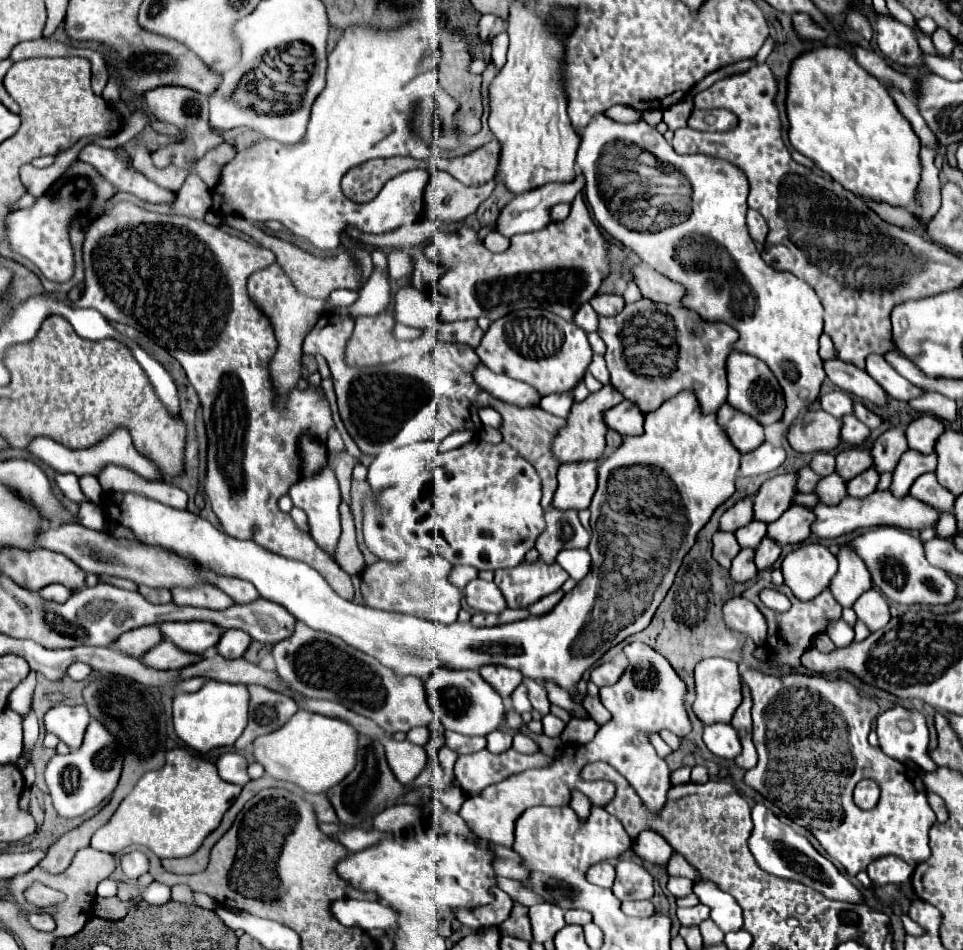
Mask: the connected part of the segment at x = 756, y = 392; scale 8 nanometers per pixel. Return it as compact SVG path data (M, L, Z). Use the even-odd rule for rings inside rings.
M733 351L727 357L727 379L729 379L729 397L727 397L727 401L735 409L739 409L743 413L749 413L761 425L771 425L771 423L781 419L783 409L785 409L783 391L781 391L779 381L775 379L775 375L769 371L769 367L765 363L761 363L761 359L753 357L753 355Z

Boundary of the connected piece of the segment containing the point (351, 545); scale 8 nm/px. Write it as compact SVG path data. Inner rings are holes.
M341 501L341 527L343 527L343 531L341 531L341 537L337 541L335 561L349 575L361 575L361 571L365 569L365 561L363 561L363 555L357 547L353 515L351 515L349 505L345 501Z

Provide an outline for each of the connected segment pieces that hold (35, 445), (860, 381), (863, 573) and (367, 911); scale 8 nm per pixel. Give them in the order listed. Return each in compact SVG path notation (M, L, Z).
M121 429L113 431L113 435L109 435L107 439L103 439L101 443L97 443L95 447L89 447L87 451L67 449L67 447L59 445L57 441L45 439L45 437L33 439L31 445L29 445L29 451L31 451L33 455L37 455L39 459L43 459L43 461L45 461L49 467L53 467L55 471L59 471L59 473L75 473L77 477L81 477L81 475L97 475L97 473L99 473L105 465L109 465L109 463L127 467L127 469L131 469L131 471L147 480L160 479L162 476L156 465L153 465L149 459L137 455L137 451L135 451L135 447L133 447L133 443L131 443L129 433L127 433L127 431L121 431Z
M835 357L825 359L823 367L825 367L825 375L843 391L857 395L861 399L869 399L881 407L887 403L887 393L881 387L877 387L877 383L871 379L871 375L865 369L853 367Z
M847 547L839 551L837 559L839 559L839 571L831 579L829 589L843 607L853 607L857 597L867 589L871 589L871 575L865 563L857 559L857 555Z
M341 899L331 905L331 911L337 921L347 927L359 925L361 929L391 929L399 923L399 915L379 901Z

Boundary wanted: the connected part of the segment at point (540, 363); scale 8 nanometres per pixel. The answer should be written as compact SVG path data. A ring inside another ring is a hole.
M521 309L493 321L475 349L481 363L493 373L505 373L507 377L533 385L539 395L571 391L585 375L593 351L587 341L587 333L575 323L561 319L545 309Z

